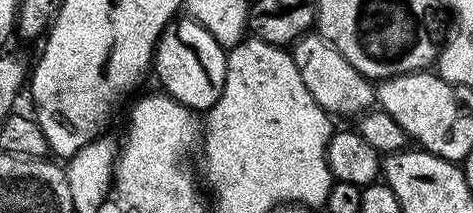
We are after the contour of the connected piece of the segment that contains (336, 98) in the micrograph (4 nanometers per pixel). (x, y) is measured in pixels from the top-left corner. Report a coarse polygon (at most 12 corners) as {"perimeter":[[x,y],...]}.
{"perimeter":[[331,42],[293,43],[296,72],[327,114],[361,116],[376,86]]}

